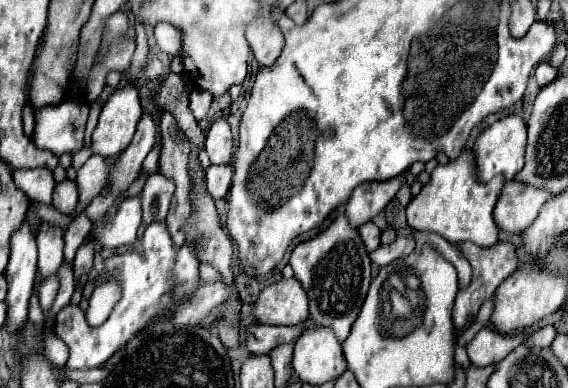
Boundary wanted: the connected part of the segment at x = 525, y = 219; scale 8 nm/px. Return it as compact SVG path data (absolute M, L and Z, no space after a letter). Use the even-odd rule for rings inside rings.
M506 181L500 191L500 197L496 201L496 207L494 207L494 221L498 223L500 229L504 229L508 233L520 233L528 225L532 225L532 221L538 217L538 213L548 197L550 197L550 193L544 193L542 189L532 189L532 185L526 185L522 181Z

